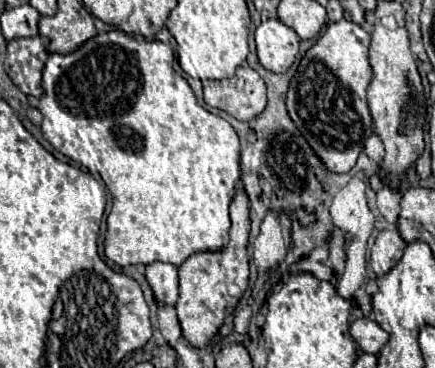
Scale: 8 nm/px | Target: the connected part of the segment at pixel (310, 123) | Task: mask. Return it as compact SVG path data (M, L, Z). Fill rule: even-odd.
M349 20L327 24L323 36L299 62L299 68L289 84L287 112L299 132L307 138L315 156L329 172L349 172L363 150L365 140L373 134L373 124L367 108L367 86L373 78L369 64L369 32Z

